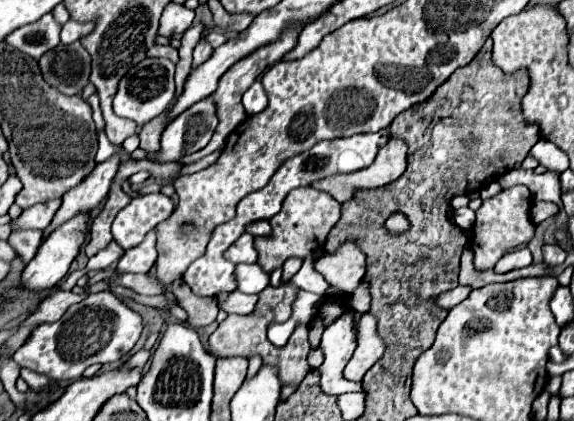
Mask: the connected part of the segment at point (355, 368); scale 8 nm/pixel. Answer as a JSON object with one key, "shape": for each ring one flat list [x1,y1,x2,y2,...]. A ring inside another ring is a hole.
{"shape":[[365,313,359,317,357,323,357,347,353,351,353,357,345,365,345,379,349,381,361,381,365,373,383,357,385,343,377,335,377,319,371,313]]}

